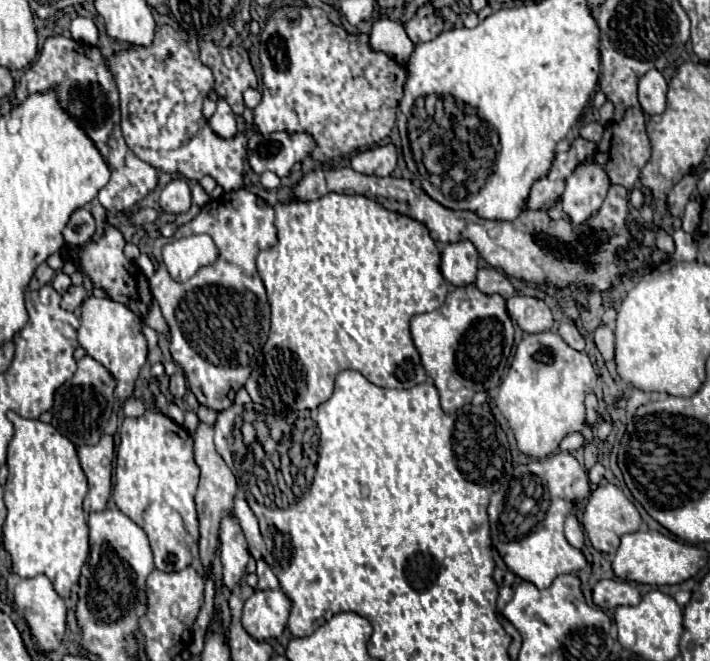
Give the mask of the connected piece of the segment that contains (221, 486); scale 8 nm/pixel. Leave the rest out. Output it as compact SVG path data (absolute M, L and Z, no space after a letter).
M200 422L198 430L194 432L192 438L194 438L196 464L202 470L200 486L198 486L198 494L196 494L196 508L198 508L198 520L200 520L200 560L208 568L214 558L214 552L216 552L220 520L222 520L222 516L226 516L232 510L232 500L236 494L236 478L234 478L232 470L228 468L228 464L224 462L224 458L214 448L214 426L212 424Z

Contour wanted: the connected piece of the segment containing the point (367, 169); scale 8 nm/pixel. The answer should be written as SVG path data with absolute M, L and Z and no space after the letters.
M386 144L360 152L350 160L350 168L360 174L390 176L392 170L396 168L396 148L392 144Z

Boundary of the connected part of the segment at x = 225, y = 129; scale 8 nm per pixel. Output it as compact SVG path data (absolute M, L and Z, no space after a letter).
M218 100L216 114L208 120L208 124L224 140L230 140L230 138L236 136L236 116L234 116L232 108L224 100Z

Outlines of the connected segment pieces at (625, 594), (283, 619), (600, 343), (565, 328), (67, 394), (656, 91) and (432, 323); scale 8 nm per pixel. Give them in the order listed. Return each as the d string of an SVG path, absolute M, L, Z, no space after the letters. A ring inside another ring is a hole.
M600 580L594 584L592 600L602 610L614 612L618 606L634 606L640 602L638 590L624 580Z
M256 590L244 604L242 626L256 640L280 638L292 610L290 598L278 590Z
M598 326L594 332L594 342L606 362L614 360L614 330L610 326Z
M574 322L572 324L560 324L558 326L558 334L564 338L564 342L568 346L572 346L574 350L584 350L584 338L580 336L580 332L576 330Z
M84 356L78 362L78 370L70 380L66 380L54 394L54 406L52 406L52 426L66 436L74 446L84 446L84 444L96 444L100 436L104 434L106 422L112 412L112 398L114 392L114 378L90 356ZM102 394L102 398L98 398Z
M658 70L642 76L638 86L638 98L640 98L642 110L650 116L662 114L666 108L666 92L668 92L668 84Z
M474 284L456 288L446 296L440 308L414 316L410 332L420 352L422 366L438 388L440 404L446 414L454 414L470 404L476 390L488 392L500 386L514 340L514 326L506 312L504 298L498 294L486 296L478 292Z

